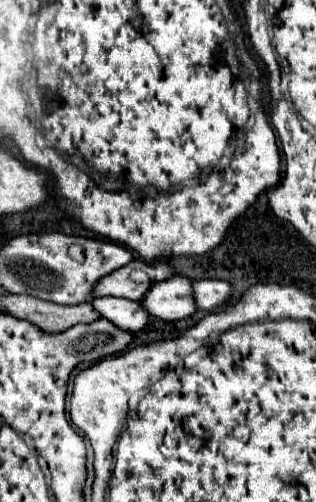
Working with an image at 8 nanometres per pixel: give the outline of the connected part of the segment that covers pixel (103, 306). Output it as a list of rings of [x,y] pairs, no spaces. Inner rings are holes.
[[[105,296],[105,298],[95,298],[93,306],[95,306],[95,310],[99,310],[99,314],[103,318],[107,318],[115,326],[119,326],[123,330],[131,330],[131,332],[143,330],[151,320],[149,312],[137,300]]]

